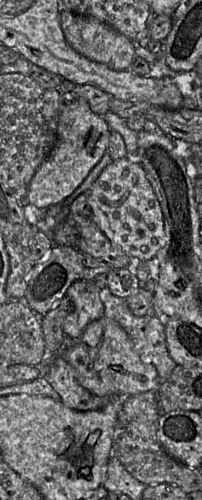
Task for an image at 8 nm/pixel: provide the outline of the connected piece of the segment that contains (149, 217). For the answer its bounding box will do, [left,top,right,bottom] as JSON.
[89,158,164,262]

